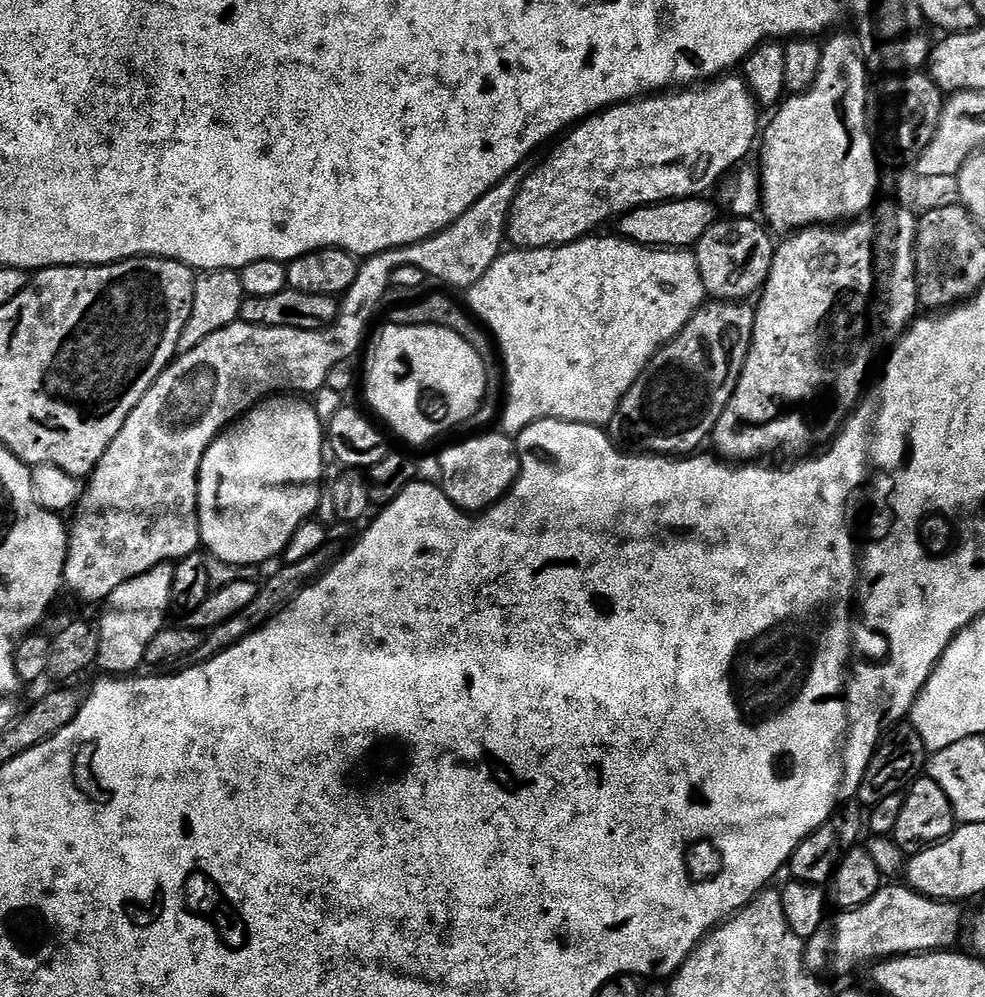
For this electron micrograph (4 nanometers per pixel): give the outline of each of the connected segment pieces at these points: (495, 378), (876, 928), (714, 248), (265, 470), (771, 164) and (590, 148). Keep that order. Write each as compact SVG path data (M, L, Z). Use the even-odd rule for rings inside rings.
M447 291L432 292L429 296L424 296L421 300L412 300L409 304L400 304L397 308L392 308L386 317L387 323L397 324L398 326L426 326L433 324L439 328L449 328L454 330L454 334L458 334L462 338L466 338L466 342L470 342L470 346L476 348L476 353L484 359L484 366L488 370L488 393L484 395L484 400L480 404L480 409L471 416L462 426L463 431L468 434L476 434L481 430L487 429L488 424L497 419L502 412L502 357L498 351L497 345L494 343L493 337L489 335L483 324L472 315L471 311L463 303L460 304ZM500 392L500 396L499 396ZM488 424L488 425L487 425Z
M896 882L882 886L866 902L857 908L839 913L840 917L820 928L804 945L804 962L813 974L833 972L844 976L859 964L887 960L894 956L910 956L937 950L948 950L960 936L959 903L951 900L935 900L907 886L899 888Z
M717 219L716 223L710 226L710 230L702 234L702 238L694 246L696 265L704 291L713 301L744 302L755 297L768 281L776 244L773 233L759 219L727 219Z
M273 394L260 401L255 408L248 409L239 421L224 429L216 441L208 447L200 467L200 485L198 502L200 503L200 543L213 557L217 556L224 564L264 564L283 553L286 542L298 530L302 522L317 515L316 507L320 504L320 479L324 476L324 452L326 456L326 428L315 412L315 406L307 399L296 394Z
M839 32L832 34L837 36L829 35L829 40L823 41L822 62L818 66L814 86L805 92L789 95L771 113L772 121L769 124L767 121L758 144L762 216L767 227L776 234L791 234L801 228L851 222L865 215L877 203L876 191L880 188L880 168L876 165L878 149L872 139L872 129L868 126L870 69L865 57L860 57L855 38Z
M724 74L699 86L668 90L663 94L649 94L626 100L623 104L613 104L611 108L575 125L555 145L557 148L545 158L544 164L525 175L508 215L507 239L511 243L513 240L516 243L513 245L520 250L554 248L558 244L582 240L595 233L599 224L612 219L615 221L635 208L660 204L664 200L699 197L707 193L704 192L707 188L714 187L720 176L728 171L731 173L744 162L739 160L746 159L751 148L753 151L762 128L759 114L752 92L740 74Z

